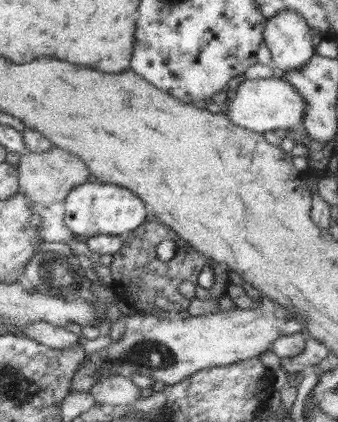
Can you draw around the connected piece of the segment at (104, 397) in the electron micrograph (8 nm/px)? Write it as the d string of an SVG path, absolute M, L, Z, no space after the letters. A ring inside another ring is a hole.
M114 375L98 380L90 391L98 403L129 405L142 397L140 389L130 377Z

